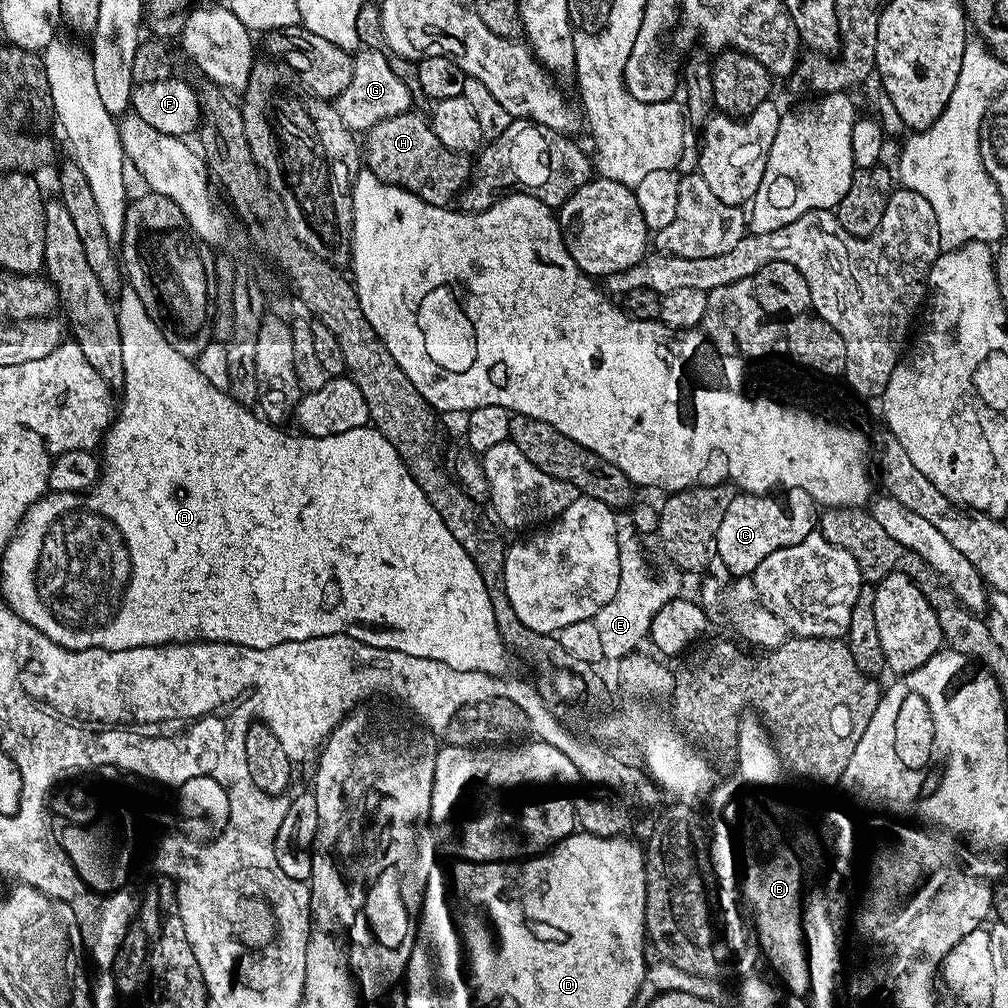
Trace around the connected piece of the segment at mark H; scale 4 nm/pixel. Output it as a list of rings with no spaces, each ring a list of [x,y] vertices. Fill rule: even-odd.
[[[409,110],[392,118],[386,118],[368,129],[366,133],[368,141],[364,144],[364,160],[368,164],[365,165],[367,171],[375,174],[385,184],[405,188],[407,192],[421,196],[427,204],[443,208],[451,205],[471,180],[473,161],[465,153],[446,150],[446,146],[442,146],[442,142],[438,142],[431,123],[425,117],[423,120],[422,117],[415,116],[414,112]]]

